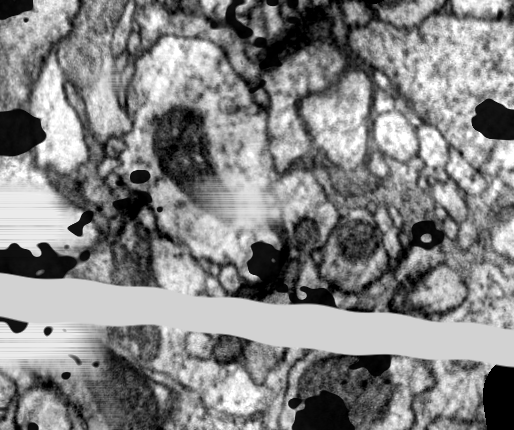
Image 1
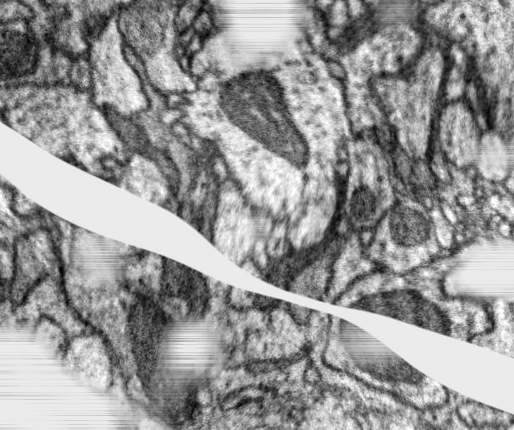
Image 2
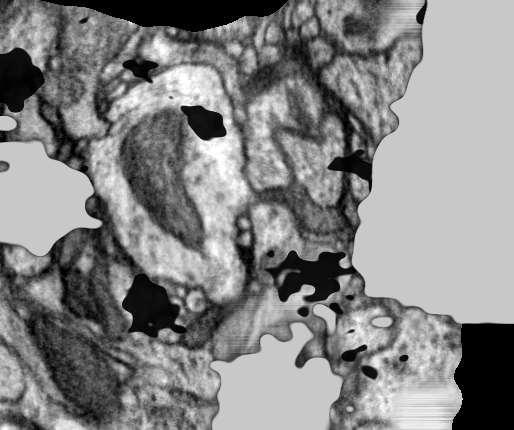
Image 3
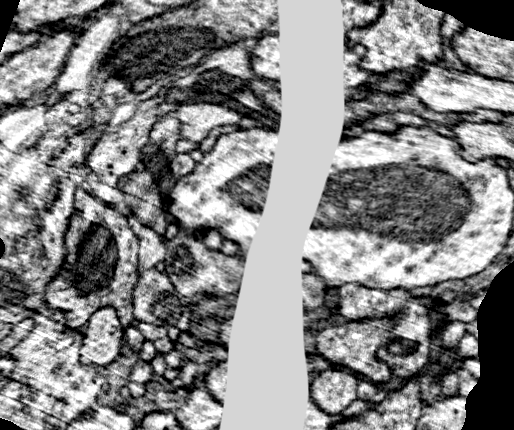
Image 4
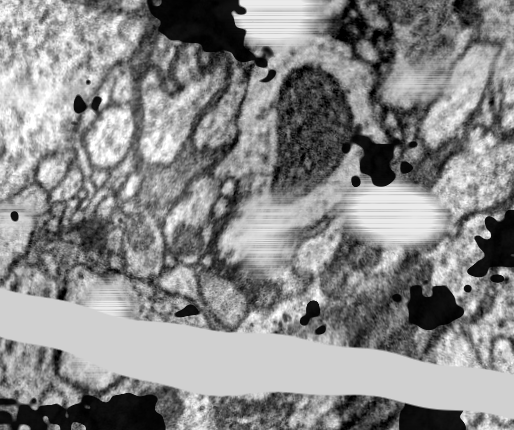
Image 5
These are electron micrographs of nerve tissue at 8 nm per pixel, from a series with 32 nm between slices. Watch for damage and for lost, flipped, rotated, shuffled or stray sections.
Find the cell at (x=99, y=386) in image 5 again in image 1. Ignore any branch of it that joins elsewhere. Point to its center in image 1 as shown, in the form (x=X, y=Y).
(x=441, y=291)

